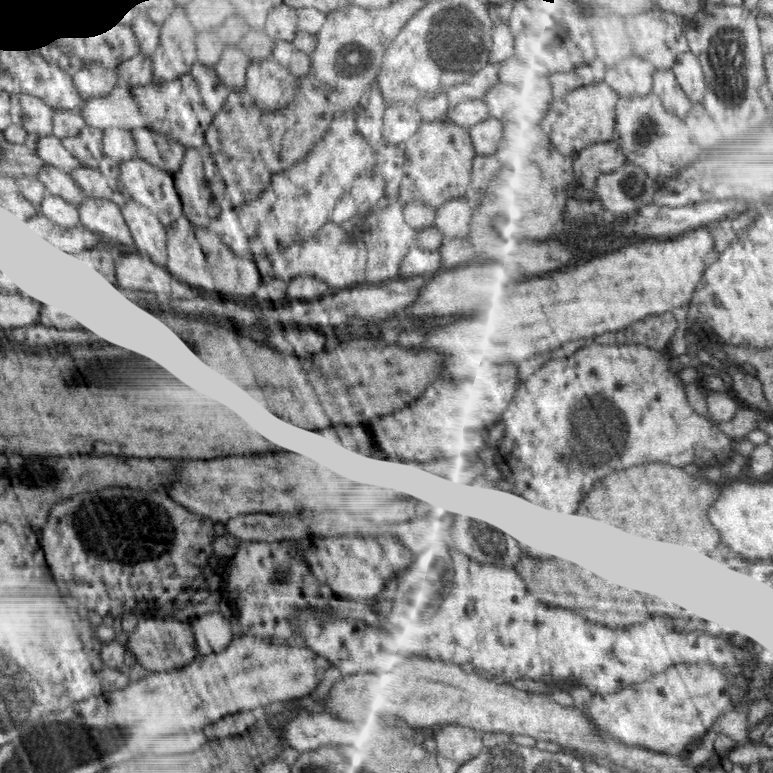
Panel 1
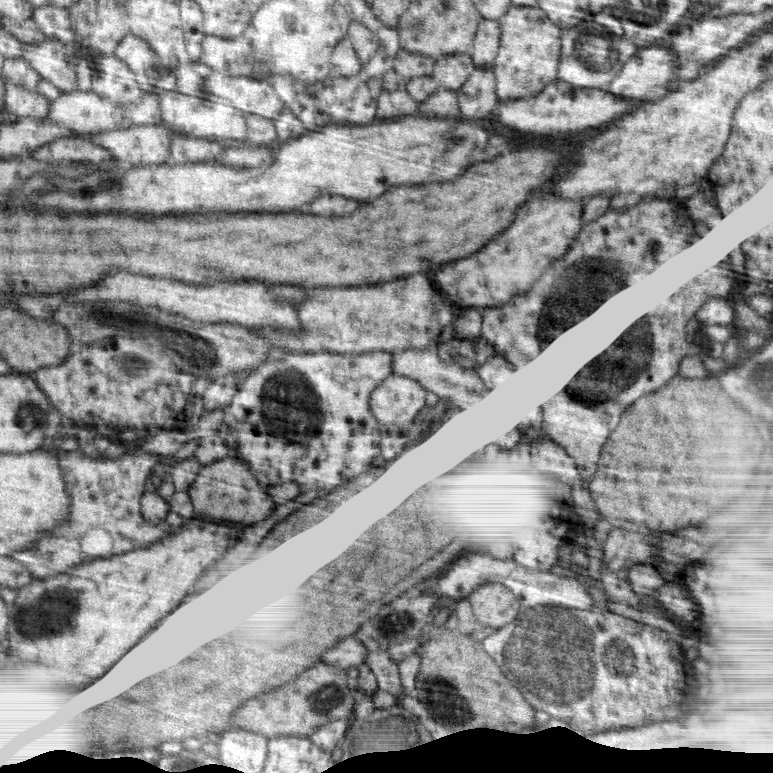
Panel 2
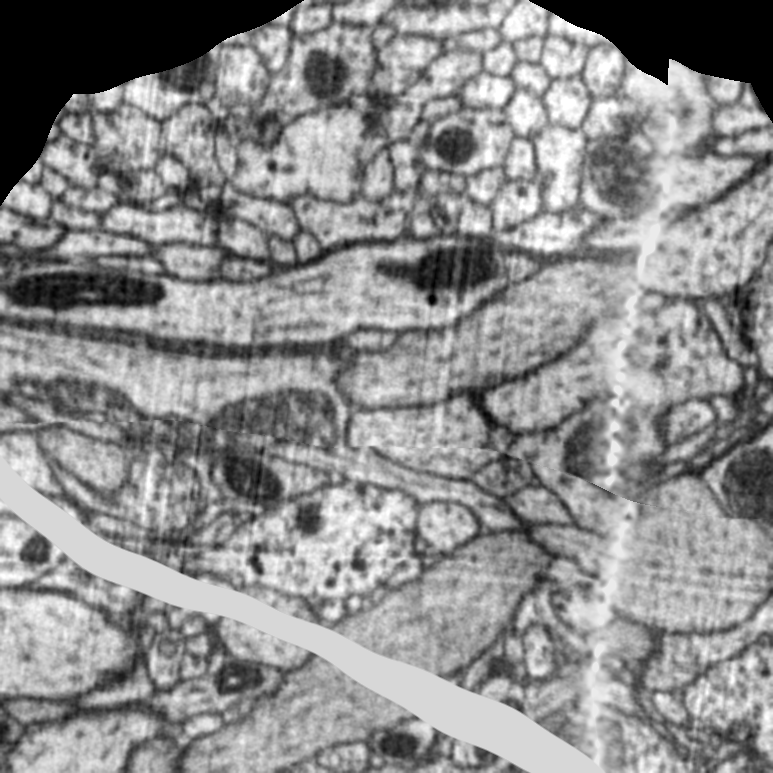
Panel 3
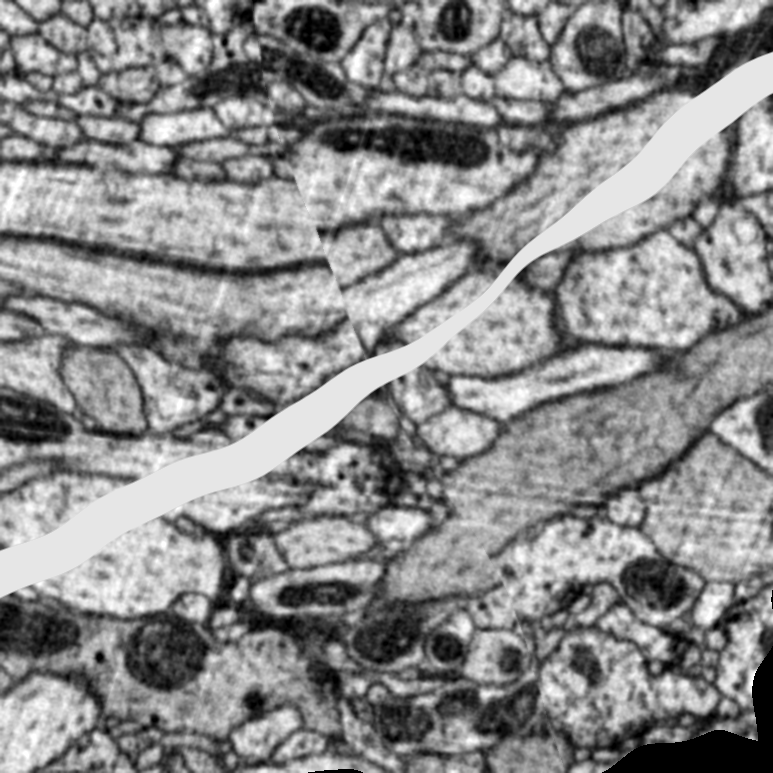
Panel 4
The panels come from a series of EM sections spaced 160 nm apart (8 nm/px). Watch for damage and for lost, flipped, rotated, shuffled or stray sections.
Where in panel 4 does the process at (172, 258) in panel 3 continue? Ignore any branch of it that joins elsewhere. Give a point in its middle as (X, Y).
(247, 169)

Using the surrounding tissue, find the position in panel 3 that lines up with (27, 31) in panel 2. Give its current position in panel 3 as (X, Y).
(63, 137)

